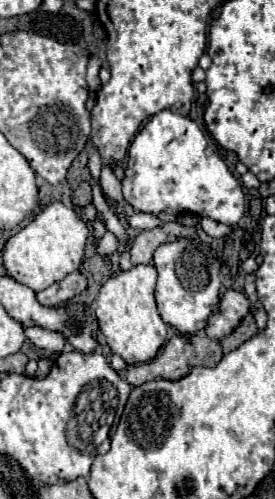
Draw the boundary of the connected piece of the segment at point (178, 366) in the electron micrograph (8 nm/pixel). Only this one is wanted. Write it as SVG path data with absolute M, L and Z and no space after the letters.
M180 334L172 336L164 348L156 354L156 358L152 362L146 362L146 364L134 364L134 366L128 366L124 370L124 378L128 384L132 386L140 386L148 380L180 380L184 376L188 376L188 372L196 366L216 366L218 362L222 360L222 350L220 350L220 344L218 340L210 340L208 336L192 336L192 338L184 338Z

